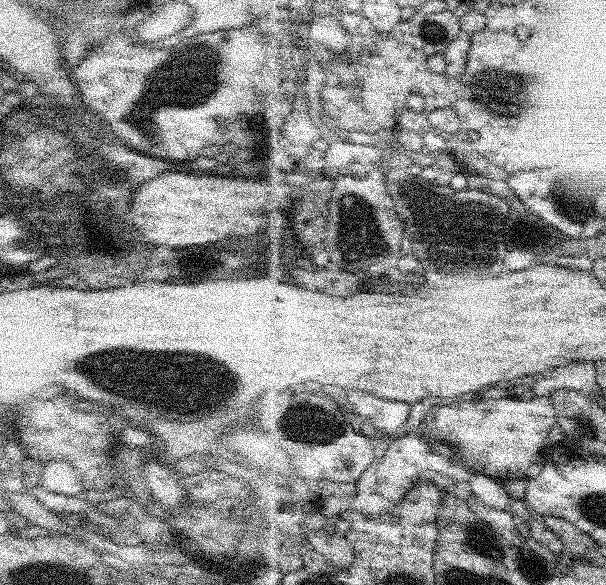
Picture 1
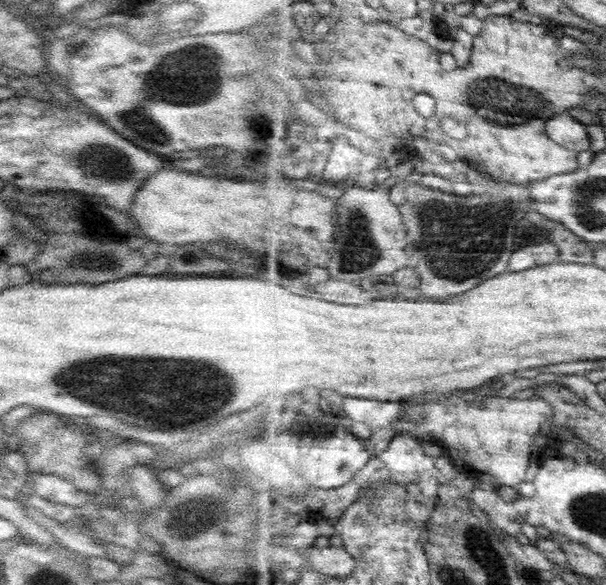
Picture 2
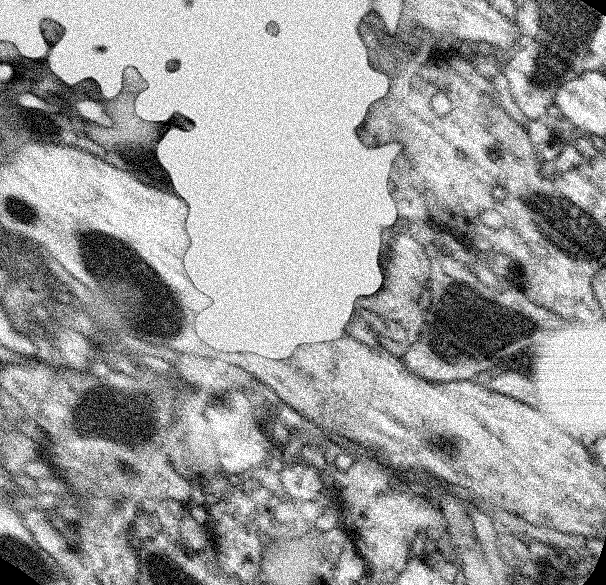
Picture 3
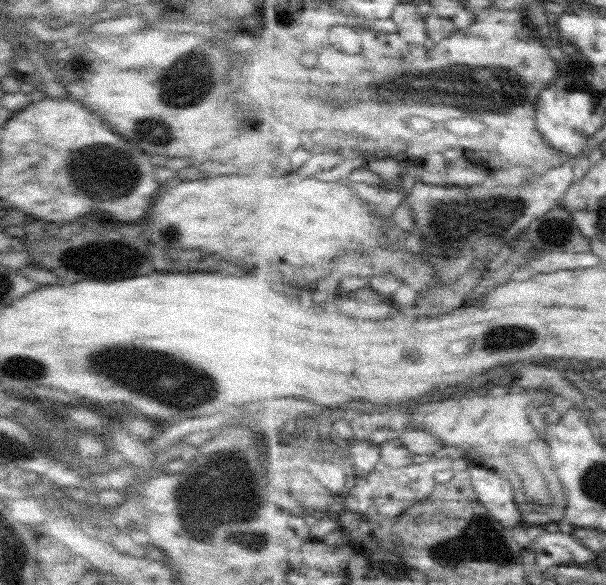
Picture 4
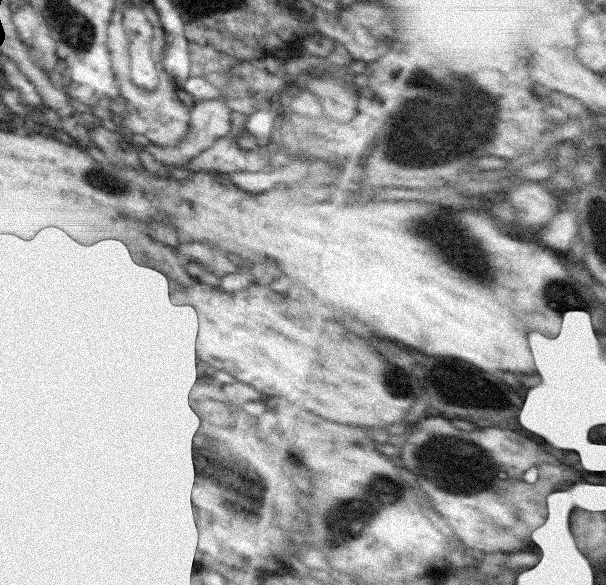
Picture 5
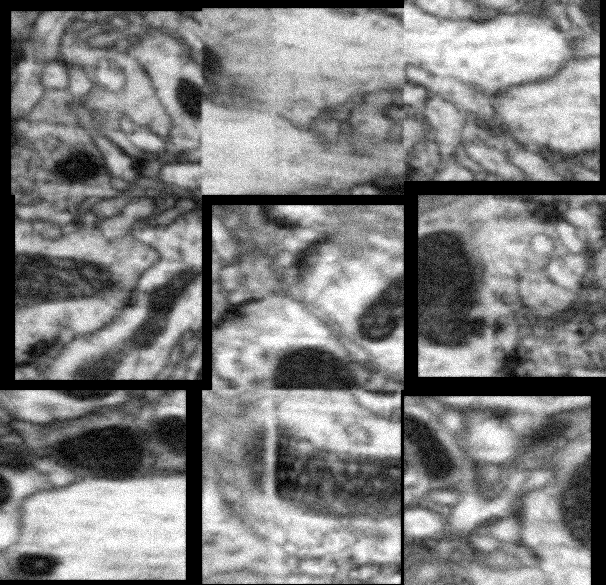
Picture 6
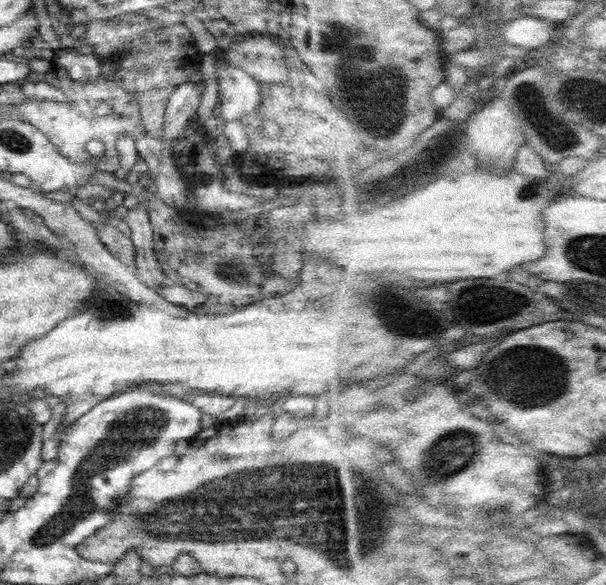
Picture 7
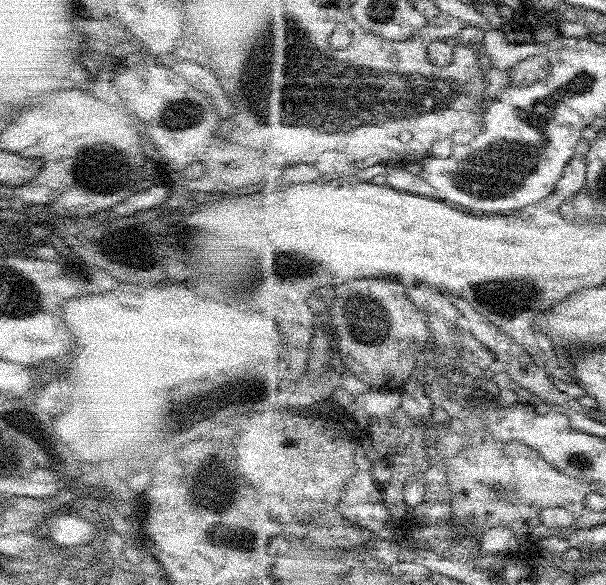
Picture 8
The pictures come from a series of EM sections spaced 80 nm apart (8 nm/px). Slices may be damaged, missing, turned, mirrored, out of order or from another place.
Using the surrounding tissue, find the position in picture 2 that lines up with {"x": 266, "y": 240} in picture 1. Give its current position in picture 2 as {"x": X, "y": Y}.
{"x": 263, "y": 244}

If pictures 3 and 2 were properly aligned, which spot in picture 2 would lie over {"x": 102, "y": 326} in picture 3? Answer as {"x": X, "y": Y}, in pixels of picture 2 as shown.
{"x": 144, "y": 441}

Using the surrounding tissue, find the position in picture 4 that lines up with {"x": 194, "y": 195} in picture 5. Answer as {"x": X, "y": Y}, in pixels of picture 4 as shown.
{"x": 408, "y": 371}

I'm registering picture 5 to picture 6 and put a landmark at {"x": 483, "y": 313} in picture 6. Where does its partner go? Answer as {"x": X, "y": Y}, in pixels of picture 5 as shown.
{"x": 403, "y": 89}

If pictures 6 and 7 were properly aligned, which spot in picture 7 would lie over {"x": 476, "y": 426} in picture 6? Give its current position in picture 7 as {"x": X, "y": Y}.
{"x": 499, "y": 145}

